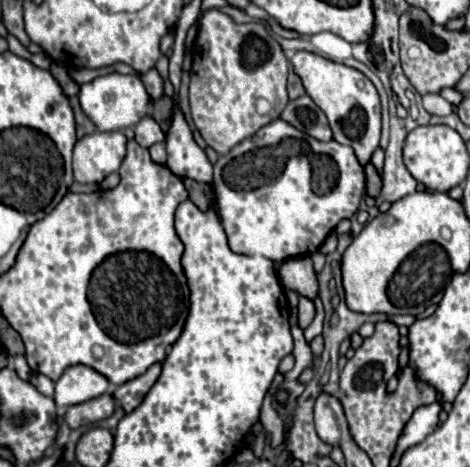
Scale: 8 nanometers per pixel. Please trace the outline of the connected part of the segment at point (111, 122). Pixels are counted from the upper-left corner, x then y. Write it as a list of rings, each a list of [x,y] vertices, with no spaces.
[[[106,74],[98,76],[96,80],[80,86],[80,106],[90,116],[90,120],[96,124],[98,130],[122,130],[128,126],[138,124],[148,114],[150,96],[138,76],[124,76],[124,74]]]

